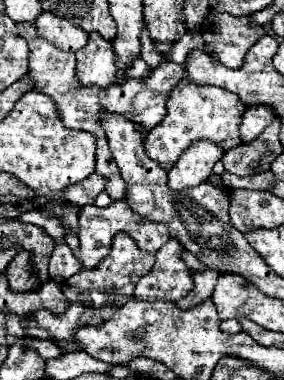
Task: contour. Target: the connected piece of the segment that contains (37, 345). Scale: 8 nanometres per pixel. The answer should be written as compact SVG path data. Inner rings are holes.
M26 338L28 342L30 342L30 350L36 350L36 354L40 356L40 358L44 358L44 360L48 360L48 358L58 358L58 356L62 356L62 350L54 344L54 342L50 342L50 340L34 340L34 338Z

